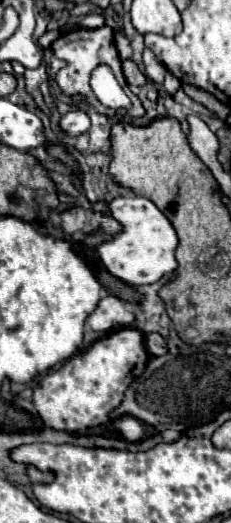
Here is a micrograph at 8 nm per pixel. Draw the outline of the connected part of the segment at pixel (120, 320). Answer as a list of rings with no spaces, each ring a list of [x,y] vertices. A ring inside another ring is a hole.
[[[114,295],[102,297],[98,309],[88,317],[88,325],[100,333],[114,331],[118,327],[128,327],[132,323],[134,323],[134,313],[130,313],[124,301],[120,301]]]

